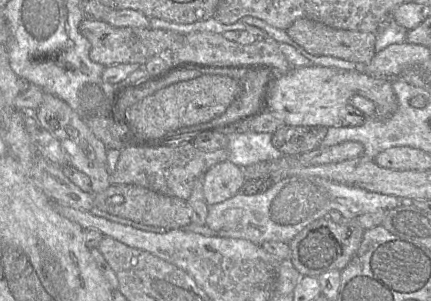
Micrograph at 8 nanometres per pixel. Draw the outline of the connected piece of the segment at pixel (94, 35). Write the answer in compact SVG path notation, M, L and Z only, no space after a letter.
M83 19L79 25L80 33L90 43L89 58L104 67L117 64L137 64L143 66L154 56L169 57L185 41L185 36L163 29L138 29L132 27L114 27L102 20Z

